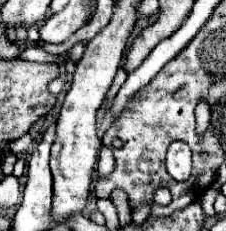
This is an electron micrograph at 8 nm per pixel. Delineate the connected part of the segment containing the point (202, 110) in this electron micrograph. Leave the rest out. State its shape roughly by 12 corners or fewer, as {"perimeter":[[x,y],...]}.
{"perimeter":[[202,103],[196,107],[198,133],[210,123],[210,109]]}

